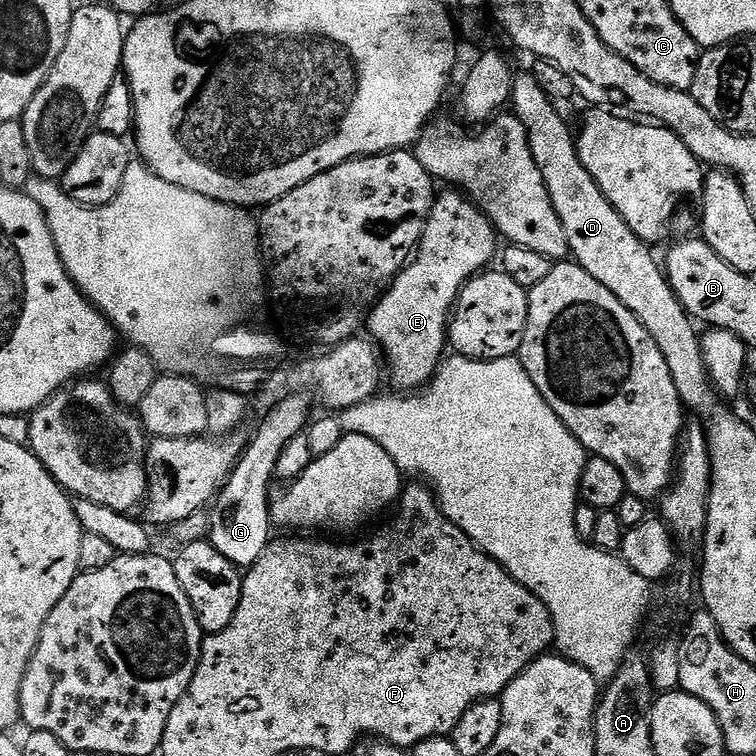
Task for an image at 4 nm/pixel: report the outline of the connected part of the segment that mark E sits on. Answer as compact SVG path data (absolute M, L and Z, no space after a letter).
M444 191L432 204L412 259L381 291L366 316L367 335L382 353L387 379L388 376L392 379L396 390L423 389L435 376L446 356L448 322L456 299L465 284L485 271L498 256L498 233L487 216L463 192Z

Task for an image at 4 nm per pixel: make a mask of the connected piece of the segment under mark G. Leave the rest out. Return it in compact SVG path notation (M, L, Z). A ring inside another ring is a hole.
M291 394L263 413L264 421L261 422L256 437L247 441L240 461L236 463L236 467L228 475L228 480L210 505L212 517L209 515L206 520L207 539L214 546L214 550L222 554L222 558L226 558L241 570L247 570L254 562L258 562L258 558L273 539L274 525L268 491L272 484L274 485L278 457L286 447L286 442L301 435L310 423L307 399L309 400L309 397L304 394Z

